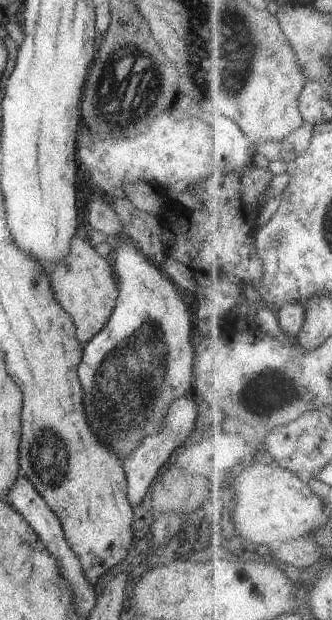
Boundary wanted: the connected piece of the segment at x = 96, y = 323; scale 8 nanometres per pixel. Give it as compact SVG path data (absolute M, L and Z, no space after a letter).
M74 236L68 254L55 264L48 278L54 298L74 325L75 339L85 345L104 326L118 294L115 272L109 259L98 255L90 243Z

